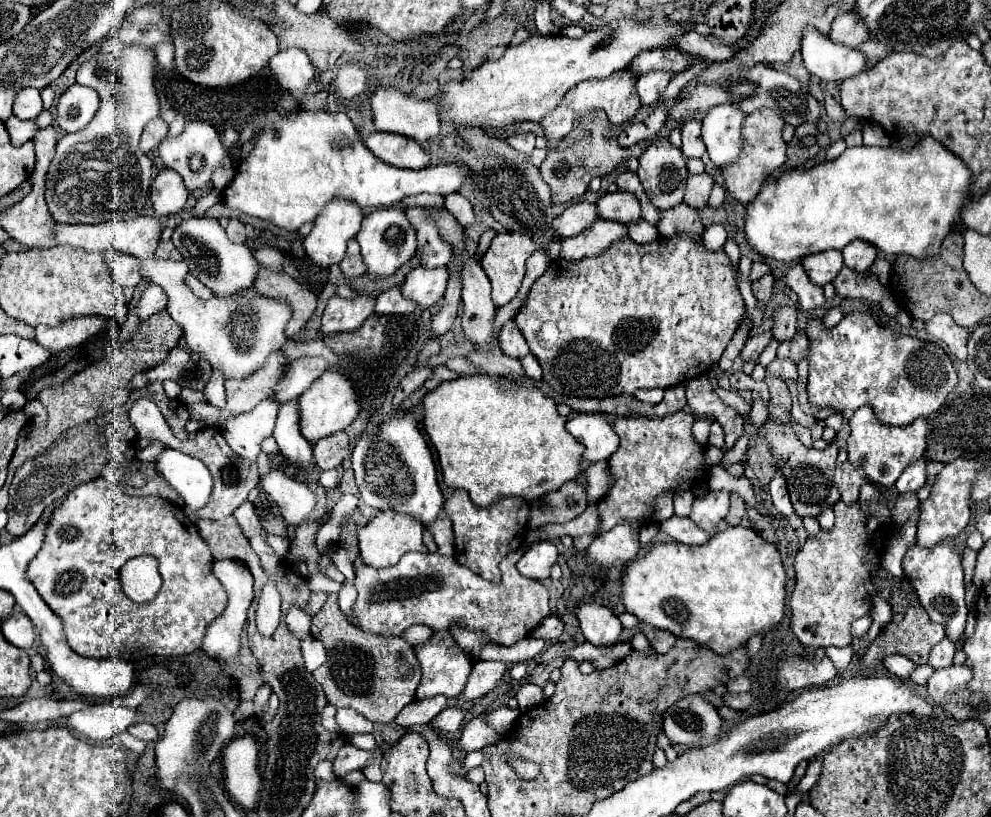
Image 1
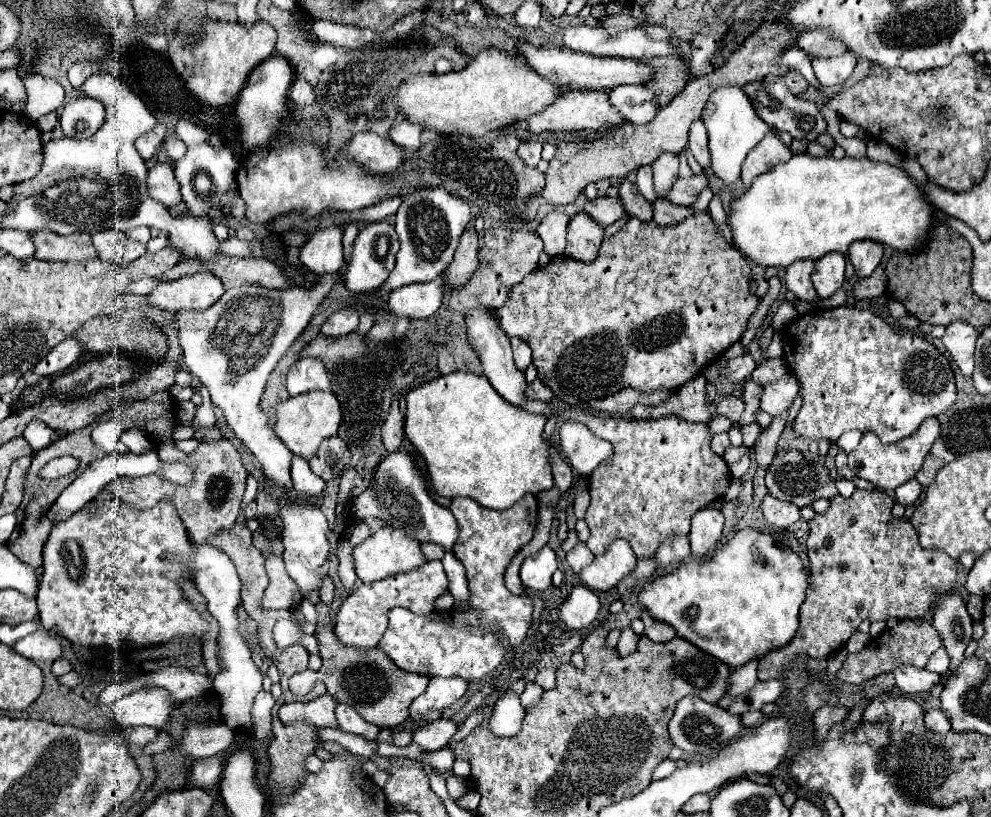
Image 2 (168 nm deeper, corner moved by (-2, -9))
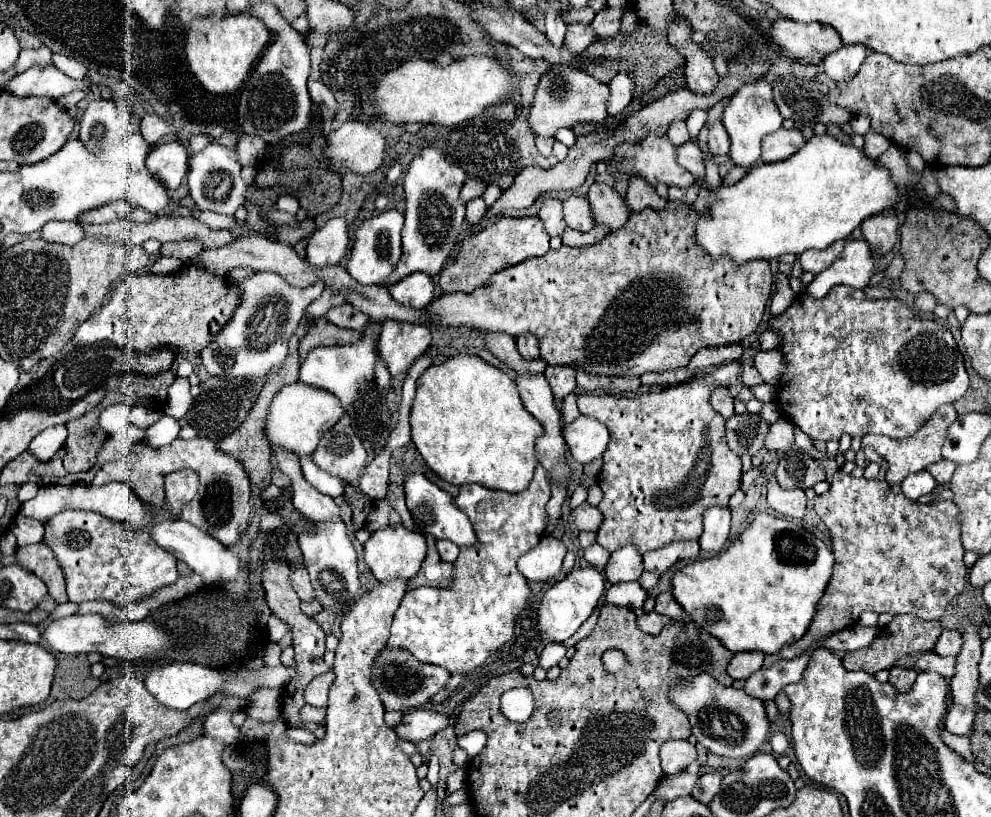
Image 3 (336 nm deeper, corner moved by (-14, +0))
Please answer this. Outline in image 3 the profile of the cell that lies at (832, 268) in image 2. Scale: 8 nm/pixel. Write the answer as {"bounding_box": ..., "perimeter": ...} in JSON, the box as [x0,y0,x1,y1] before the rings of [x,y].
{"bounding_box":[806,240,874,298],"perimeter":[[[848,240],[844,252],[820,274],[814,276],[810,286],[806,288],[808,294],[814,298],[824,298],[832,286],[846,284],[852,288],[866,288],[874,274],[874,254],[868,242],[862,240]]]}

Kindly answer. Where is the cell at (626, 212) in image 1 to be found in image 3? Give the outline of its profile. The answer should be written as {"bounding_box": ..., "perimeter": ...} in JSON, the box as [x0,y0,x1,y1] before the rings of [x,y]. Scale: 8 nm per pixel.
{"bounding_box":[588,182,630,230],"perimeter":[[[594,182],[588,190],[588,202],[590,202],[590,210],[596,226],[618,230],[620,226],[624,226],[624,222],[630,216],[624,200],[606,184]]]}

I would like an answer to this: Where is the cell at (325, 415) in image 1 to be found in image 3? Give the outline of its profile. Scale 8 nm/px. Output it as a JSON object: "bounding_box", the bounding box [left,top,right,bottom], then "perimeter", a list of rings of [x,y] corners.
{"bounding_box":[264,382,344,456],"perimeter":[[[294,382],[284,386],[284,390],[280,390],[280,394],[272,400],[264,422],[264,432],[272,448],[284,448],[296,456],[308,456],[316,450],[322,434],[328,432],[342,418],[342,414],[344,408],[334,394]]]}

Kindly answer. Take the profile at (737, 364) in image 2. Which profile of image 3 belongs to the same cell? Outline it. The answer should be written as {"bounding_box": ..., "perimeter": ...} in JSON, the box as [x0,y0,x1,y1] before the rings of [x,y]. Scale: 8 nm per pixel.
{"bounding_box":[578,362,742,552],"perimeter":[[[732,362],[732,364],[718,366],[718,368],[710,370],[710,372],[704,372],[704,374],[700,374],[700,376],[696,376],[696,378],[684,382],[684,384],[678,384],[678,386],[672,386],[672,388],[654,390],[654,392],[646,392],[646,394],[638,394],[638,396],[632,396],[632,398],[628,398],[628,396],[612,396],[612,394],[580,394],[578,396],[580,414],[600,420],[610,430],[610,442],[608,442],[608,448],[604,452],[604,466],[600,470],[600,476],[596,478],[596,480],[600,480],[600,488],[604,490],[604,498],[598,504],[598,508],[600,508],[600,512],[604,516],[602,526],[598,530],[598,544],[600,546],[604,546],[608,552],[614,552],[614,550],[618,550],[618,548],[622,548],[626,544],[632,544],[632,546],[638,546],[640,552],[650,552],[650,550],[662,548],[662,546],[666,546],[670,542],[698,540],[700,534],[702,534],[702,514],[704,514],[704,510],[710,508],[710,506],[728,508],[730,496],[740,488],[742,462],[726,444],[726,432],[724,432],[726,420],[710,406],[710,394],[718,386],[732,386],[738,380],[738,374],[740,374],[740,364]]]}

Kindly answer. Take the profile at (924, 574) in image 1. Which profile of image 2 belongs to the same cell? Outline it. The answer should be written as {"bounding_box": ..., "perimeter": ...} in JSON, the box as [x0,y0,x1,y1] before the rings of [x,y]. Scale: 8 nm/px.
{"bounding_box":[932,591,972,673],"perimeter":[[[954,591],[940,593],[934,603],[932,625],[938,631],[942,645],[950,655],[952,673],[962,663],[964,651],[972,639],[972,617],[966,611],[964,599]]]}

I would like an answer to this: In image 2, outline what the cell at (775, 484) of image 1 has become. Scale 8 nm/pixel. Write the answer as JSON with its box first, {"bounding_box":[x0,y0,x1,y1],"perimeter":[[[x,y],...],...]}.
{"bounding_box":[762,495,800,527],"perimeter":[[[768,495],[762,501],[762,513],[776,527],[790,527],[800,519],[800,511],[798,511],[798,507],[794,503],[780,501],[780,499],[772,497],[772,495]]]}

